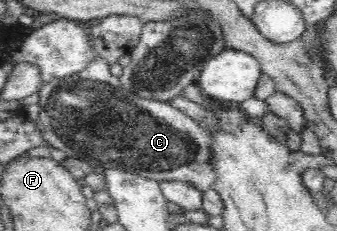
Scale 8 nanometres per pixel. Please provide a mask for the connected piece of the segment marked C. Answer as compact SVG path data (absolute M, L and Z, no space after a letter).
M96 57L83 71L40 85L38 93L41 97L41 121L45 127L44 139L53 149L65 152L67 158L85 161L93 168L120 168L159 183L179 181L190 184L200 192L213 188L220 175L212 169L215 142L210 133L169 102L127 96L120 78L113 76L109 69L109 62Z

